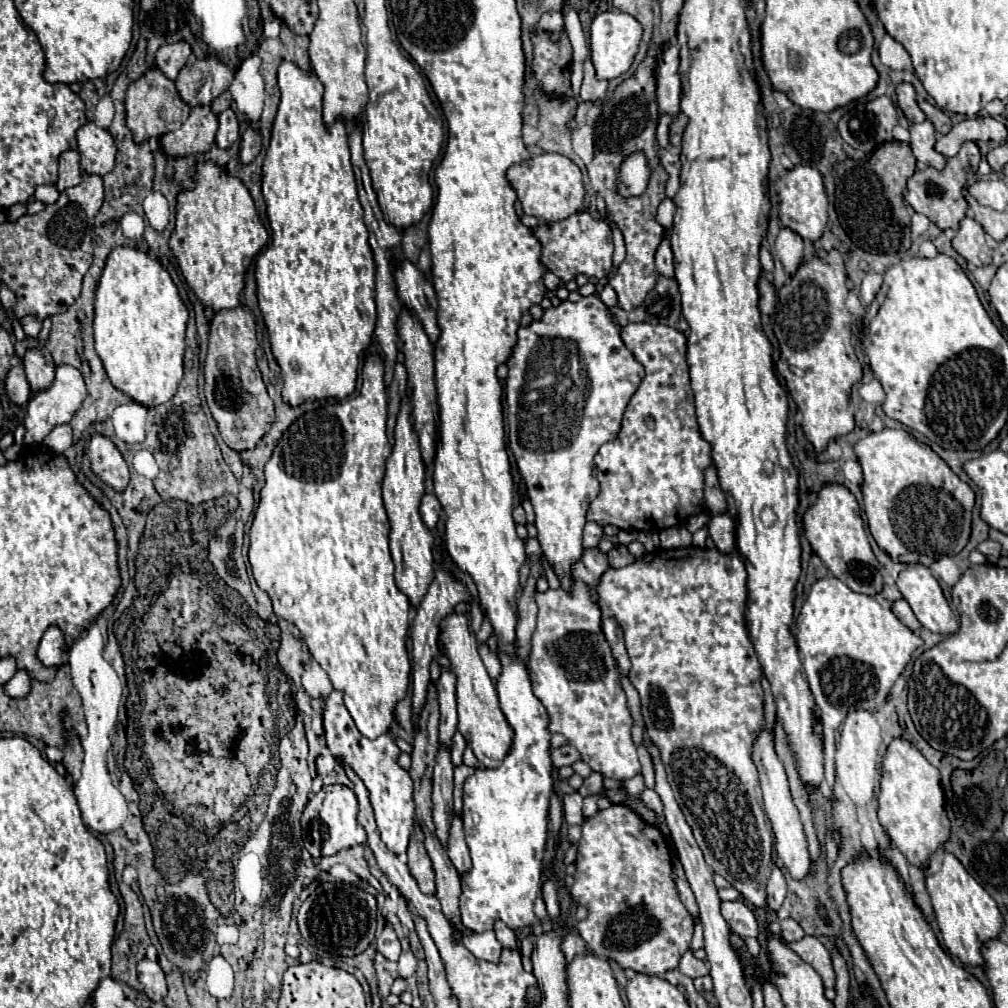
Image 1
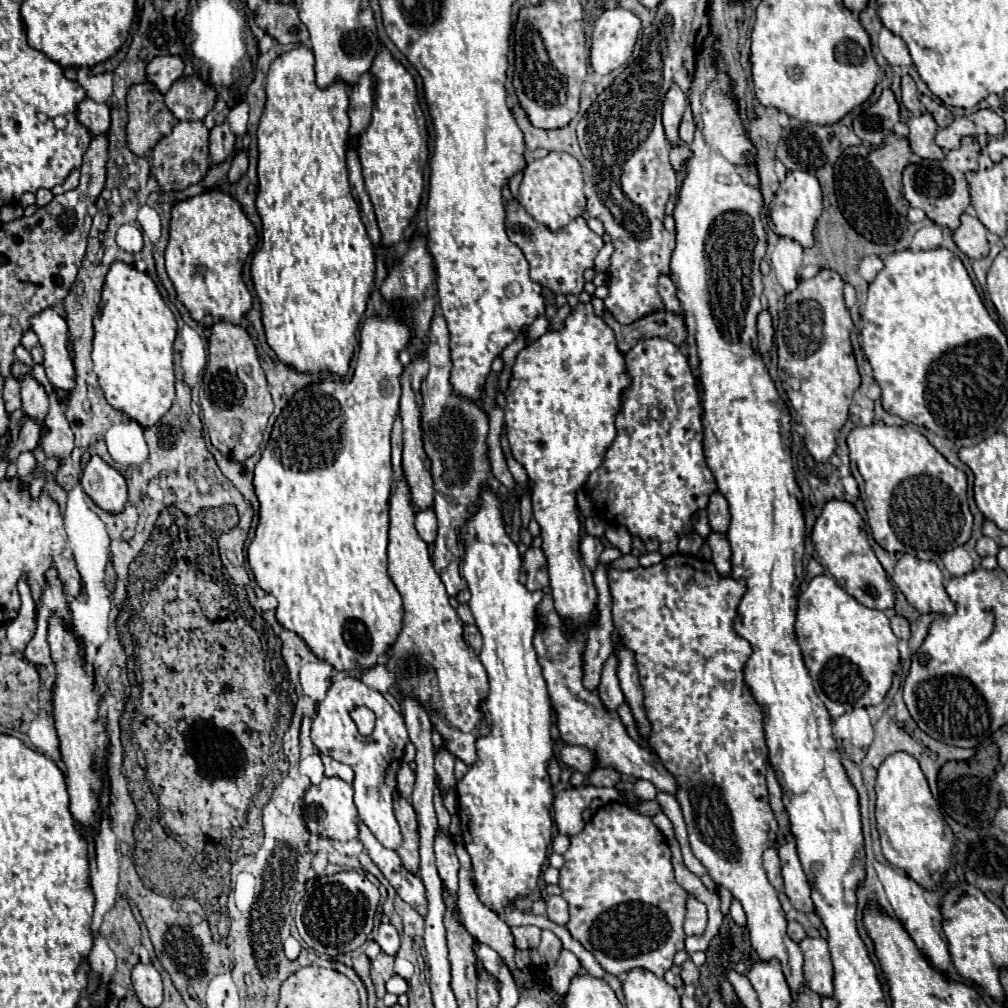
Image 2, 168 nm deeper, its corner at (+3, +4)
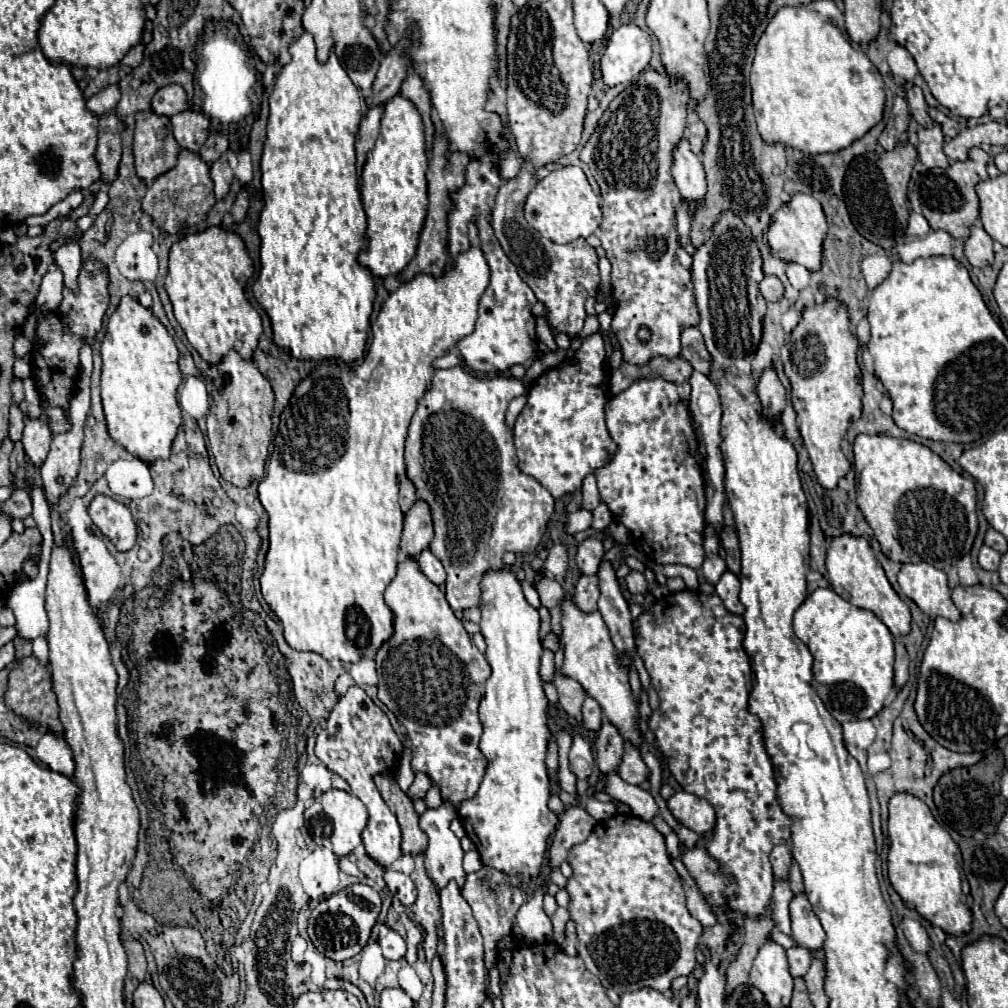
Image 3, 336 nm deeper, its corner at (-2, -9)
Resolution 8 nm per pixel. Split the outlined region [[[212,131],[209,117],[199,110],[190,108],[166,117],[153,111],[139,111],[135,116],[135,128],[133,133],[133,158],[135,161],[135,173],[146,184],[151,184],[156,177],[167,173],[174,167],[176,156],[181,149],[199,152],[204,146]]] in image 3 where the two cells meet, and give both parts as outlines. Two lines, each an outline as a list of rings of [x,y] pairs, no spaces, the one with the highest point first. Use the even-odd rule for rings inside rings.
[[[190,108],[180,111],[169,118],[173,136],[181,149],[199,152],[212,131],[209,117],[199,110]]]
[[[151,110],[136,113],[132,151],[138,178],[151,184],[174,167],[180,150],[169,117]]]

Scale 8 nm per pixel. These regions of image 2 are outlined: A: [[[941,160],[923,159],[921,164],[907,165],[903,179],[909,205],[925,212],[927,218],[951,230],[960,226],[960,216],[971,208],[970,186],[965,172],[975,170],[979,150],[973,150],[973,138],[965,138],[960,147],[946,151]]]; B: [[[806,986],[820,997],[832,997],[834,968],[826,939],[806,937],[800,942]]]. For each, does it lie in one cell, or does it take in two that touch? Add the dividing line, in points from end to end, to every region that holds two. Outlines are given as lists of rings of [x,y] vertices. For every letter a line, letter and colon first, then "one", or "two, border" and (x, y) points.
A: one
B: one

